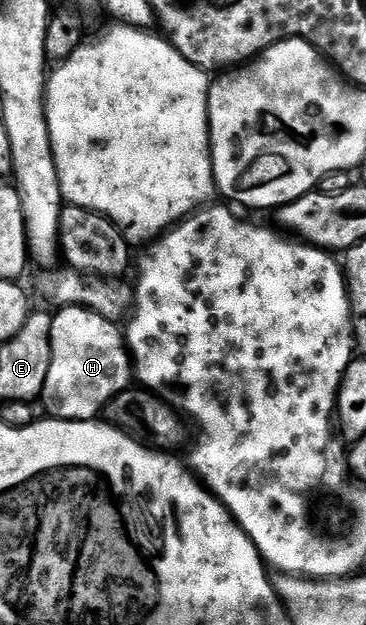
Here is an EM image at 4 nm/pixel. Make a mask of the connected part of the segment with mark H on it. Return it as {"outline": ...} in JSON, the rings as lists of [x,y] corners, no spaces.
{"outline":[[[65,306],[60,309],[61,313],[56,313],[53,316],[53,325],[51,326],[51,370],[47,370],[47,382],[43,386],[39,400],[40,403],[45,403],[45,408],[50,417],[54,420],[92,420],[96,421],[97,416],[106,411],[112,400],[121,392],[124,392],[126,388],[130,387],[131,381],[134,379],[135,373],[133,370],[133,365],[131,363],[131,357],[129,355],[129,350],[127,347],[126,337],[123,335],[114,321],[103,318],[98,312],[93,311],[92,308],[88,306]]]}

